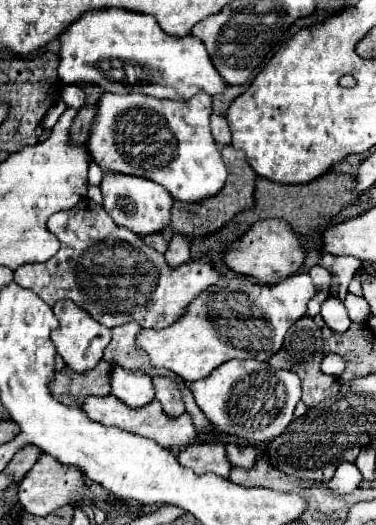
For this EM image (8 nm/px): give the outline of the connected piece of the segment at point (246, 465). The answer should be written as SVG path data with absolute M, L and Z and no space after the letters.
M226 445L226 453L232 465L238 465L242 469L250 469L250 465L256 463L256 449L252 445Z

